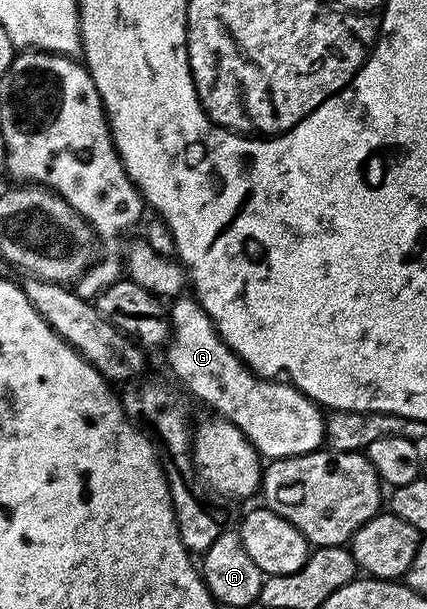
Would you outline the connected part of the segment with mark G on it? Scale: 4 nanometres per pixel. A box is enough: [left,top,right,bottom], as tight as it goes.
[165,297,326,460]

